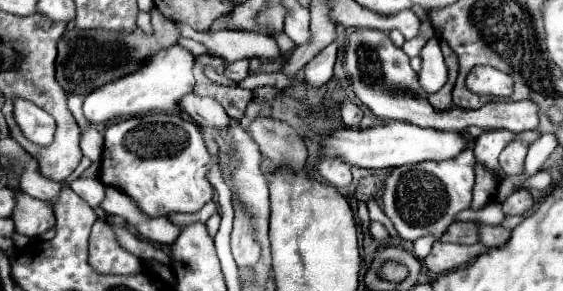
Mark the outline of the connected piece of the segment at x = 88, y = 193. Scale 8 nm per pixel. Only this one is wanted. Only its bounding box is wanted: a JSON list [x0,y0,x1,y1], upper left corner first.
[70,179,106,207]

